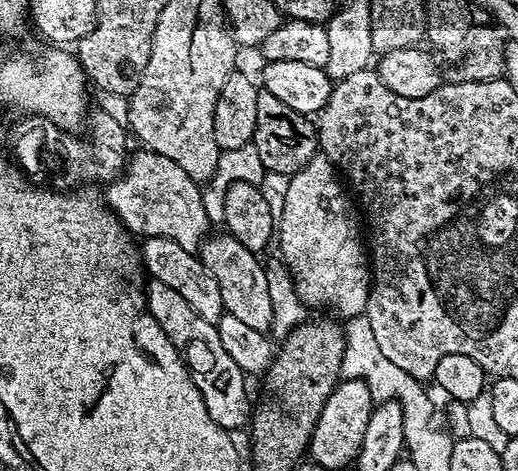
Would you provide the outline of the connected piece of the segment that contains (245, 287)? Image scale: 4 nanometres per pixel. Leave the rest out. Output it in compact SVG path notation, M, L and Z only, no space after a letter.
M214 232L207 237L202 243L200 257L220 288L222 309L251 328L269 331L272 324L272 299L268 293L268 276L263 259L255 251L244 248L244 244L240 244L240 240L233 238L229 232L221 233Z

